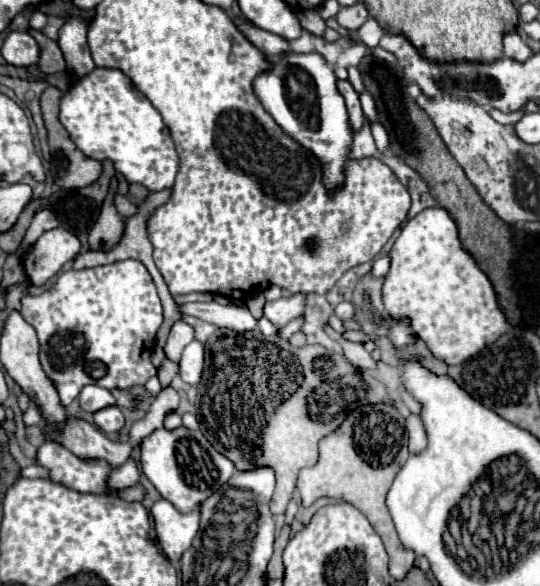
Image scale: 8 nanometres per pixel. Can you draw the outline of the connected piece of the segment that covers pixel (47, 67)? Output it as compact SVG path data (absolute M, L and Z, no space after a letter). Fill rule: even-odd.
M29 28L28 32L32 37L37 39L37 43L41 49L38 62L39 69L41 69L45 75L65 72L66 62L57 41L45 37L45 34L43 34L42 31Z

